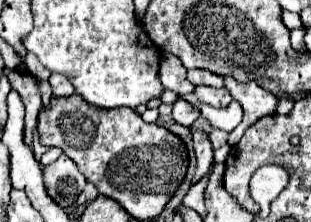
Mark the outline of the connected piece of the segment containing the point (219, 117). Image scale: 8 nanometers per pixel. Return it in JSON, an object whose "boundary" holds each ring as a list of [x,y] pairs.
{"boundary":[[[194,94],[184,96],[184,100],[192,102],[196,108],[200,108],[202,116],[204,116],[204,118],[214,126],[214,128],[220,128],[220,130],[230,132],[230,130],[234,130],[234,128],[242,122],[242,114],[244,114],[244,110],[242,110],[242,106],[240,106],[240,102],[238,102],[238,100],[232,100],[226,108],[212,108],[212,106],[204,106],[202,102],[198,102],[198,100],[196,100],[196,96],[194,96]]]}

